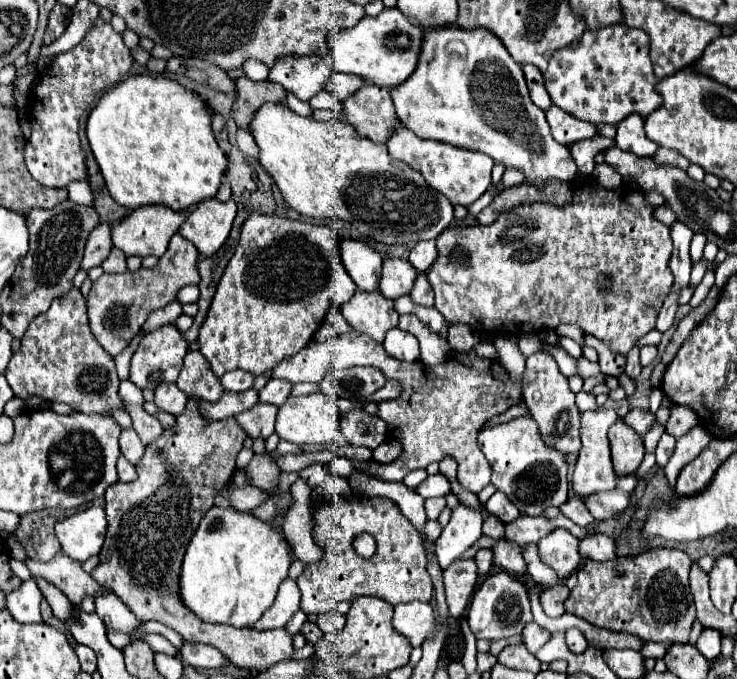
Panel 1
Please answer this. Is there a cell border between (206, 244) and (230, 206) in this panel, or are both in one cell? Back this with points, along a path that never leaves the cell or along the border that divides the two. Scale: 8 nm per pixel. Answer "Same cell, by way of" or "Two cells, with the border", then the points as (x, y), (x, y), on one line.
Same cell, by way of (221, 231)

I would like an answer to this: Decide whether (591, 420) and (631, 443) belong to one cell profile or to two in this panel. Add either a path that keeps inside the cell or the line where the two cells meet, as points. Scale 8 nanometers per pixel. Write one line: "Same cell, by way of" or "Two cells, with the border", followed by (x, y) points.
Two cells, with the border (617, 476), (611, 460), (608, 431), (614, 423), (621, 420)

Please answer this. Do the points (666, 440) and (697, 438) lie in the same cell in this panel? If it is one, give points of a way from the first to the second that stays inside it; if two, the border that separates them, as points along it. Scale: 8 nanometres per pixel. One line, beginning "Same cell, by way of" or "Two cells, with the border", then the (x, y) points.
Two cells, with the border (663, 468), (668, 464), (670, 457), (673, 455), (674, 449), (676, 448), (677, 440)

